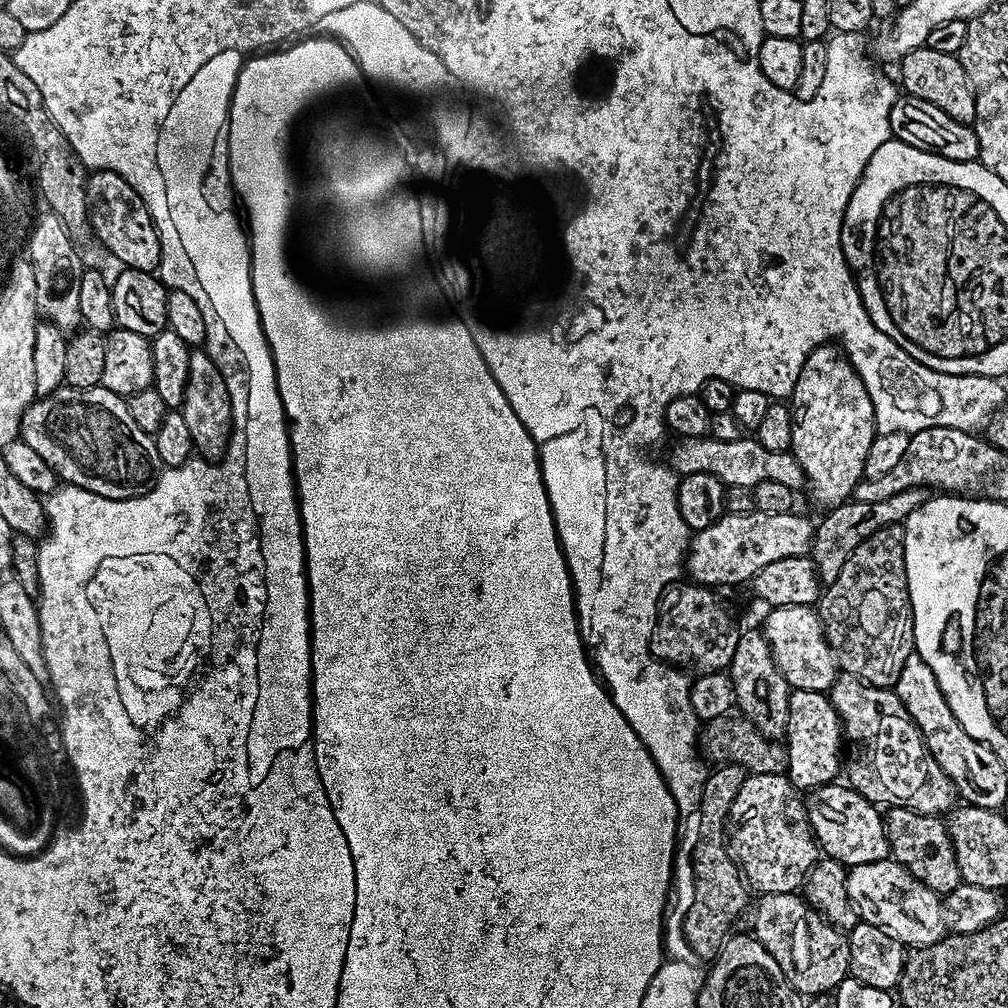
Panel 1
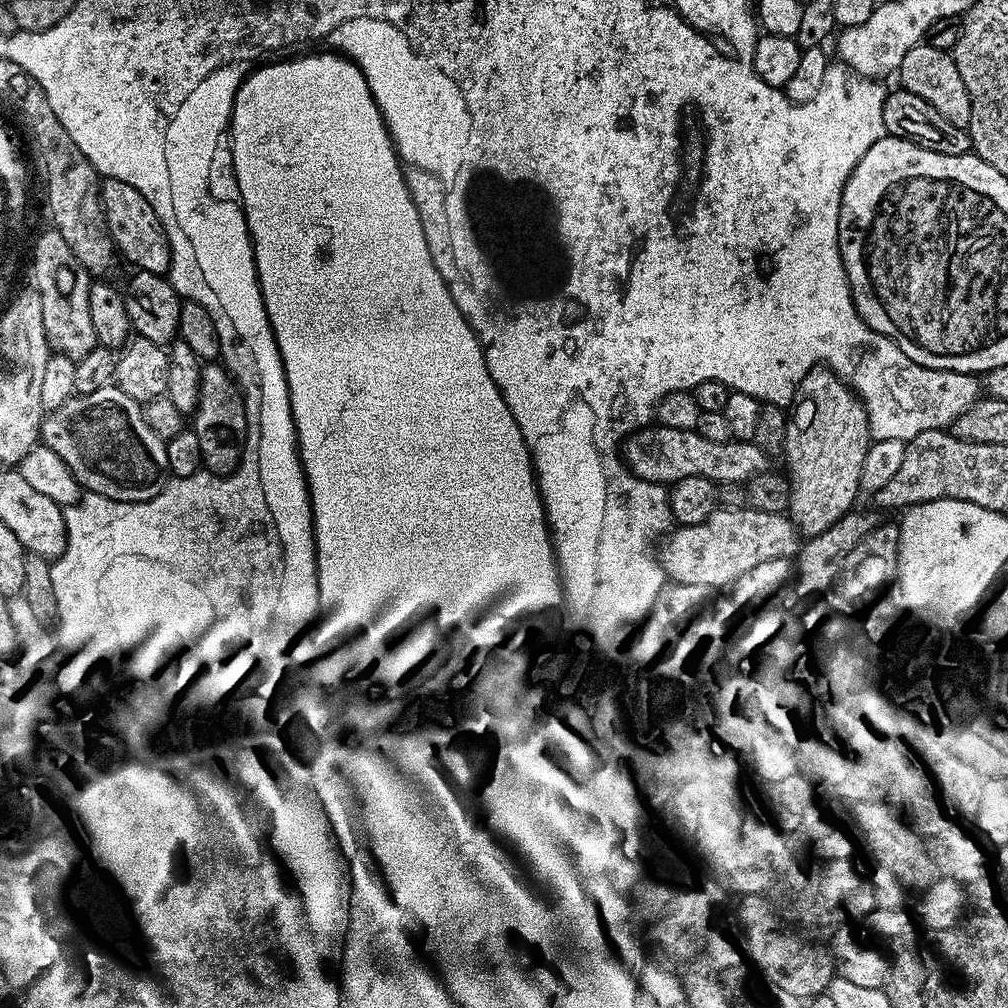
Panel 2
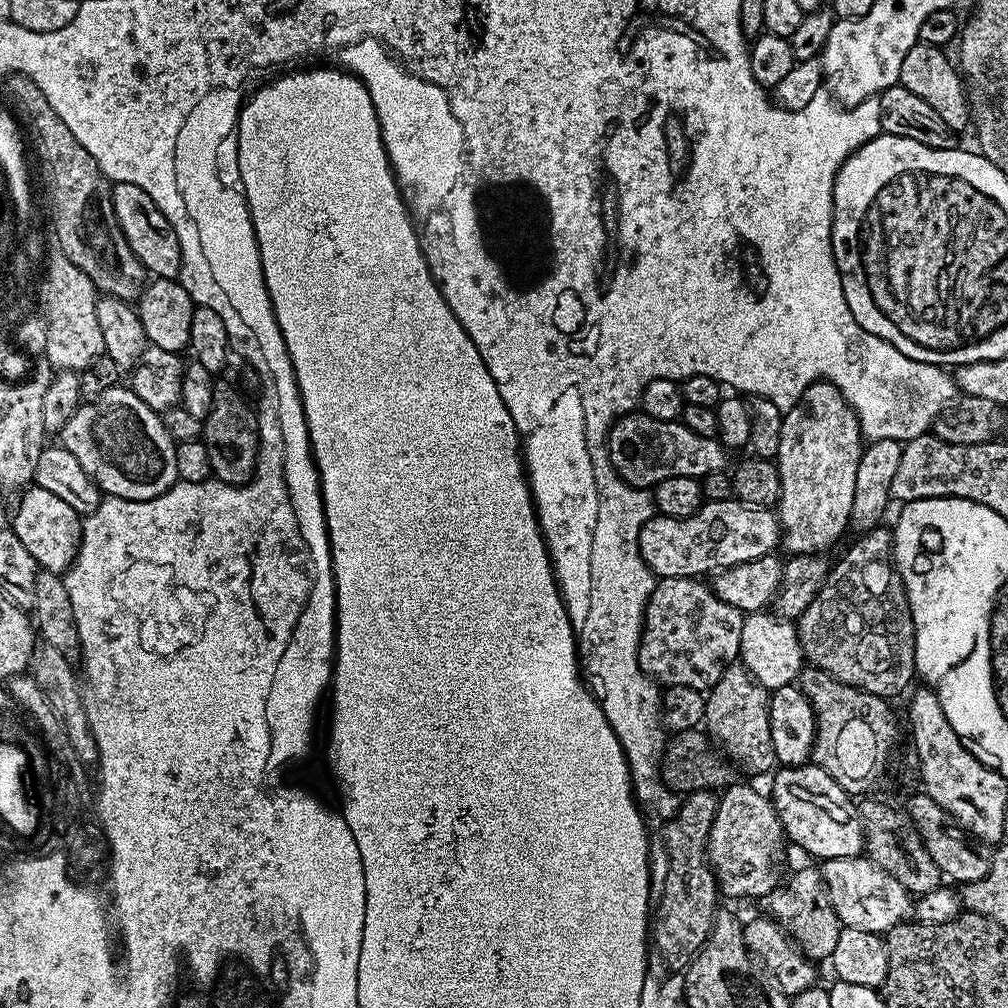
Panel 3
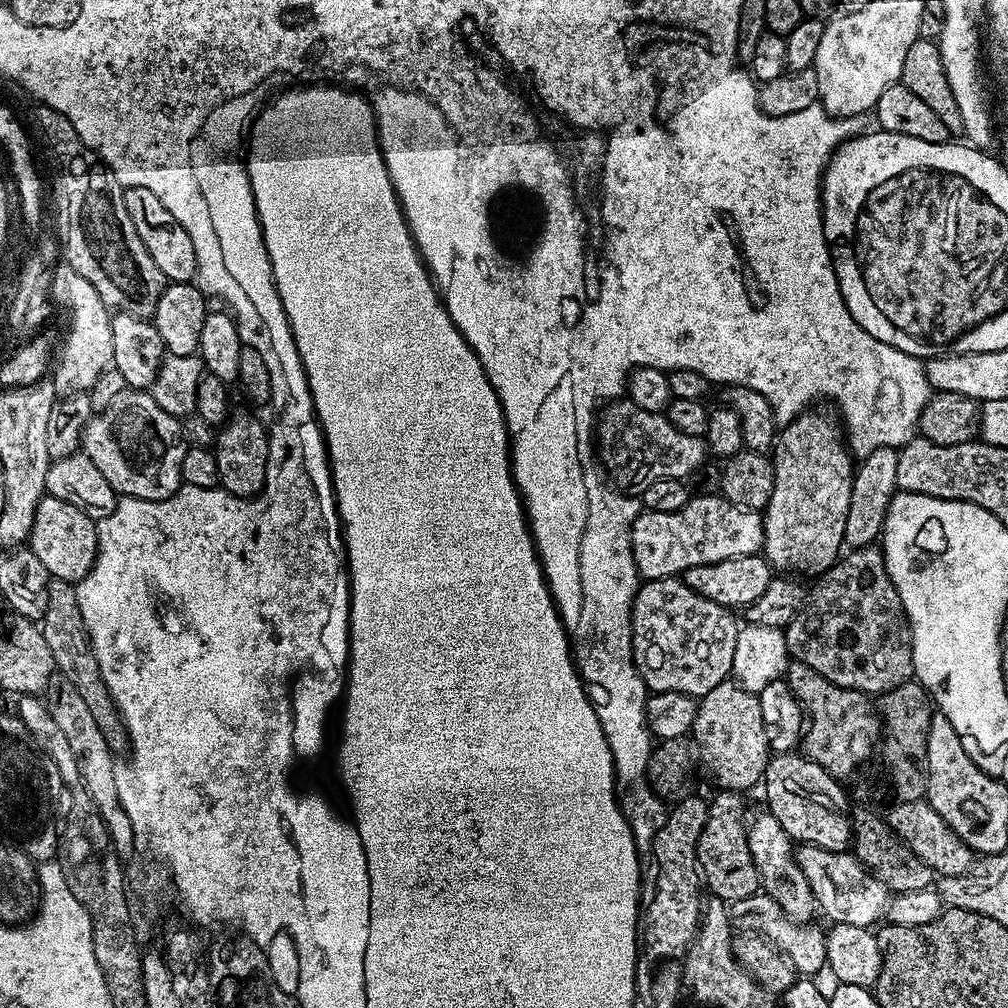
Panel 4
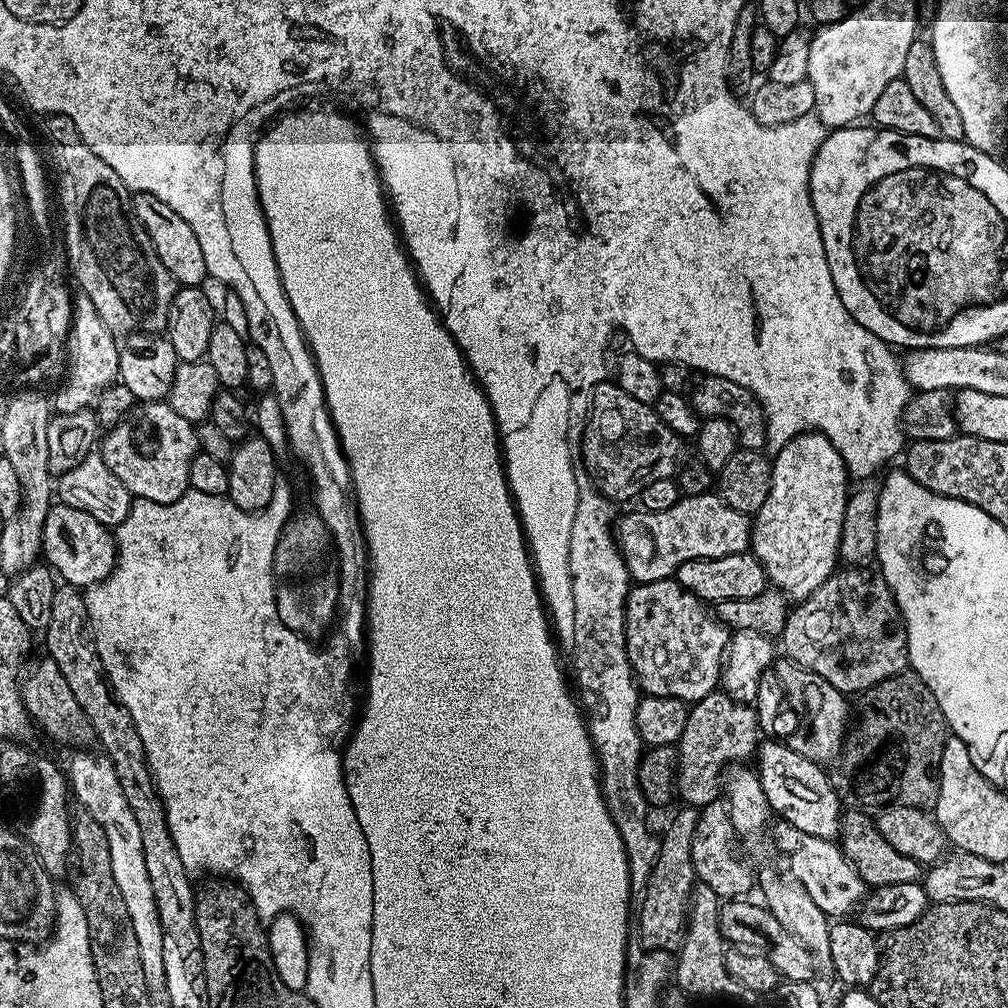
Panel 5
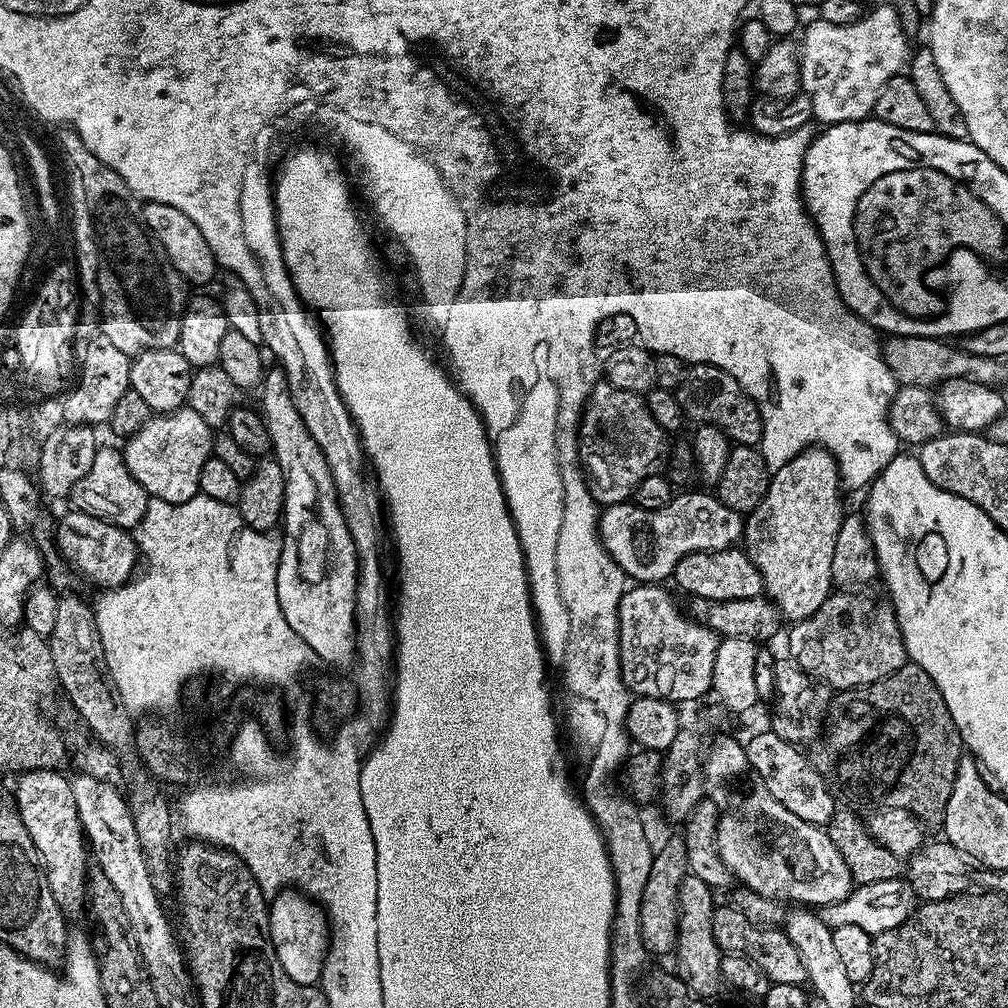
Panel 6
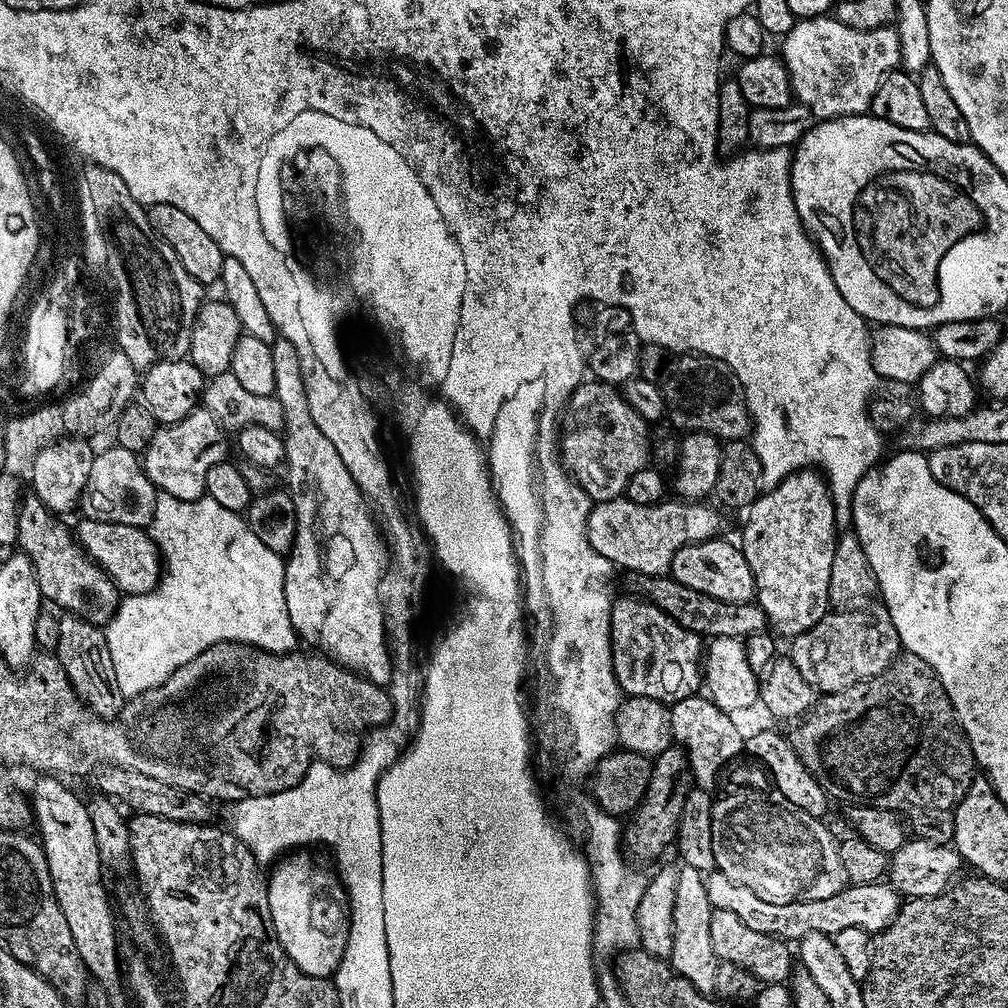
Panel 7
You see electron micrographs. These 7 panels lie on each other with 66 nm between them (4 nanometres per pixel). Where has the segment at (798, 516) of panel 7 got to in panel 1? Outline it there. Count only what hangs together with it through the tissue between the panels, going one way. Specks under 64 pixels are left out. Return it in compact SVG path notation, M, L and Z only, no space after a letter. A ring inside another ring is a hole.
M835 343L818 346L806 358L802 374L790 397L792 407L792 446L791 454L802 466L807 487L812 487L812 496L823 506L835 506L845 503L855 493L856 483L865 479L864 467L866 454L870 454L870 442L877 436L874 422L874 406L870 394L856 373L856 367Z

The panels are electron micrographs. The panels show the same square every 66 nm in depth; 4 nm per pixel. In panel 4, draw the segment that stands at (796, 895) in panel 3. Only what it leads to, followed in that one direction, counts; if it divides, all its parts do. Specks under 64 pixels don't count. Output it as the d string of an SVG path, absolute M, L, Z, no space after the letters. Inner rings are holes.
M757 894L750 898L733 900L730 904L730 915L732 927L736 930L743 930L745 933L756 933L763 936L776 948L776 951L783 953L788 962L797 973L804 978L819 977L819 972L825 971L828 959L826 958L827 935L822 927L815 928L815 923L791 920L790 917L766 894Z

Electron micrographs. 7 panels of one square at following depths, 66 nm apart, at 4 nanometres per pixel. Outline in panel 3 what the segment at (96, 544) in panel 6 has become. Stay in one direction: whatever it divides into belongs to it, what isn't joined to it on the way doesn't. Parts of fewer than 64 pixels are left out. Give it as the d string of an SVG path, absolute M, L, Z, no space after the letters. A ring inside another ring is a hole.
M29 486L19 493L20 501L16 504L16 513L12 516L10 527L18 534L22 546L34 554L37 565L46 571L64 574L76 560L80 548L82 552L82 516L74 510L74 506L62 502L50 490L42 490Z

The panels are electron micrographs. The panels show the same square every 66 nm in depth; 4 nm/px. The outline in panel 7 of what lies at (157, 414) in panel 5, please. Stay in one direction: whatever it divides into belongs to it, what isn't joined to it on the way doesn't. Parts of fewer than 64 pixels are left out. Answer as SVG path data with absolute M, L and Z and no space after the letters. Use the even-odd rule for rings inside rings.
M200 406L177 424L170 424L156 431L150 446L142 454L144 473L159 491L172 494L174 498L178 499L197 500L205 495L206 474L210 474L210 470L214 470L214 466L229 459L228 444L230 448L230 440L229 437L227 440L224 436L227 436L225 428L208 413L207 408Z

